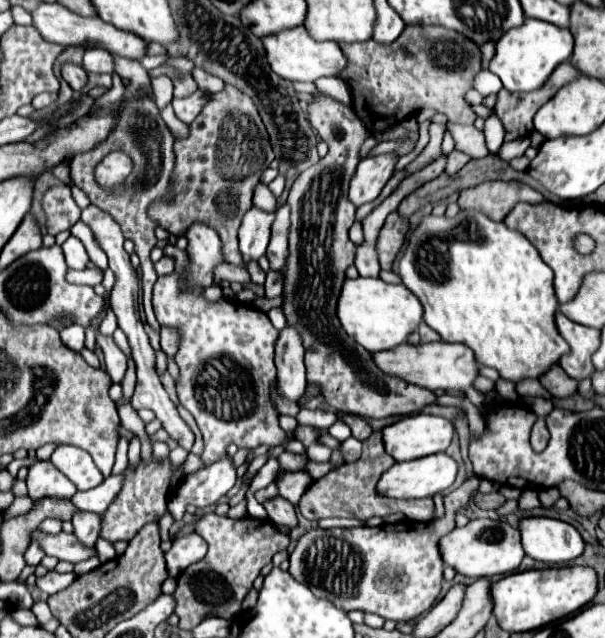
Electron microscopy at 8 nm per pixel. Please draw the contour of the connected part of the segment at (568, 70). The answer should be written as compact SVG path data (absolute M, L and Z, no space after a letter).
M571 60L559 64L555 72L549 76L547 84L535 92L507 92L505 88L497 94L497 104L495 104L495 114L503 122L505 128L505 142L517 140L523 136L529 136L533 132L533 116L535 112L549 102L559 88L569 84L571 80L577 80L583 76Z

